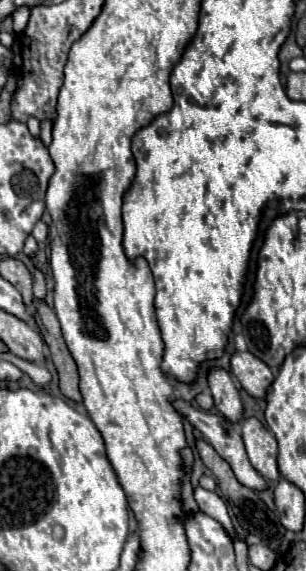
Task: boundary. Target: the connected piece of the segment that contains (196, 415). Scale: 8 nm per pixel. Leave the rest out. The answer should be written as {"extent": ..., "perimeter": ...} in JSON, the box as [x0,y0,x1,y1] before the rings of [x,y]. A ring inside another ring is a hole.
{"extent":[171,399,265,491],"perimeter":[[[175,399],[171,405],[185,421],[189,421],[197,431],[201,431],[203,439],[231,465],[239,483],[257,491],[265,489],[263,477],[253,469],[253,465],[247,459],[241,433],[235,425],[231,425],[221,415],[195,409],[191,403],[183,399]]]}

